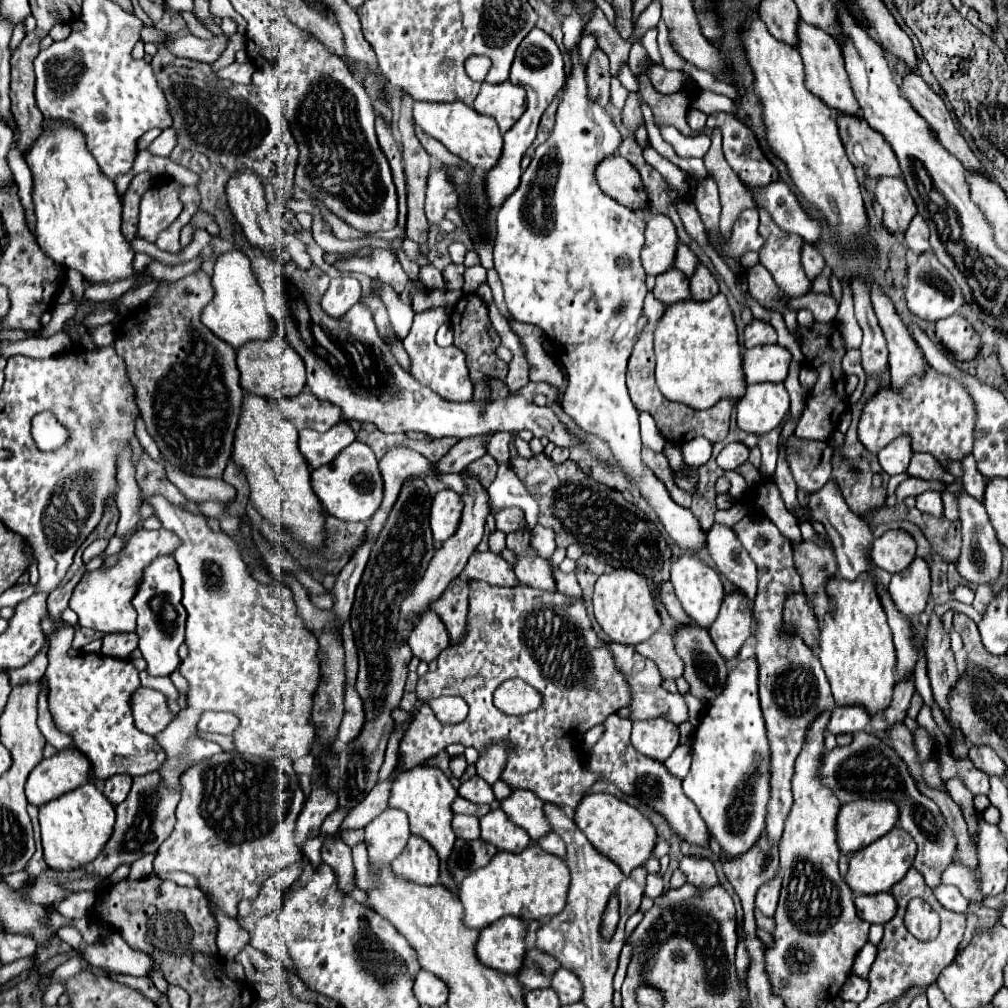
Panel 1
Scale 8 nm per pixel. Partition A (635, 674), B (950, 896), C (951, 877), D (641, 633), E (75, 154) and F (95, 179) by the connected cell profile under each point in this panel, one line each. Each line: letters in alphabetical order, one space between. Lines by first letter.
A
B
C
D
E F

